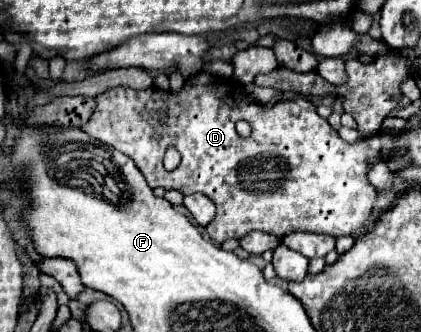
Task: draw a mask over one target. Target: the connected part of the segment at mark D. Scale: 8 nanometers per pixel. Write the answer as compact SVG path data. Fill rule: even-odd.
M198 72L196 76L188 78L178 92L166 92L156 86L146 90L122 86L110 88L96 96L96 110L82 130L130 156L150 188L162 186L164 190L180 190L182 194L200 192L208 196L216 204L216 218L206 226L206 232L218 244L230 238L240 240L252 230L270 232L276 236L286 236L290 232L324 232L336 238L360 230L372 214L376 200L376 190L366 172L374 162L390 156L398 138L392 132L382 132L356 144L346 144L328 124L328 120L318 116L316 106L308 98L296 96L290 100L280 100L274 106L262 106L248 96L238 80L208 72ZM238 120L246 120L252 126L252 134L248 138L238 136L234 126ZM170 146L174 146L182 156L180 166L172 172L162 166L164 152Z

